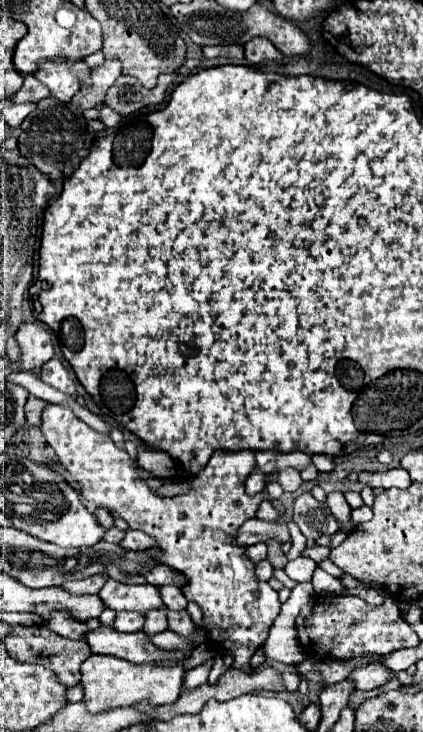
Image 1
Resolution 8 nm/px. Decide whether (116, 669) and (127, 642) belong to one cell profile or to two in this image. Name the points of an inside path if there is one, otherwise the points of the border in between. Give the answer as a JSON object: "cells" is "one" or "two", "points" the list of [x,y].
{"cells":"two","points":[[92,654],[112,655],[113,657],[119,657],[119,659],[136,664],[146,662],[158,664],[158,662],[164,660],[172,662],[184,660]]}

